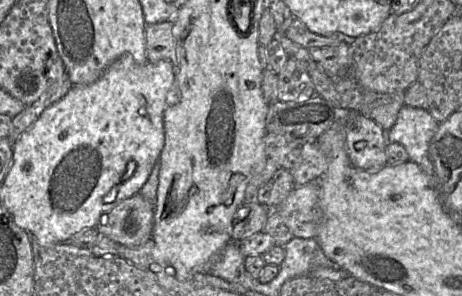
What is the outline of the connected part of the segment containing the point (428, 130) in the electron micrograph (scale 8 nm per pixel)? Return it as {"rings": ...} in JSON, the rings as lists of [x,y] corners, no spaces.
{"rings":[[[404,105],[398,113],[395,124],[386,132],[387,141],[403,145],[409,161],[419,165],[436,190],[437,176],[429,146],[439,124],[428,110]]]}

